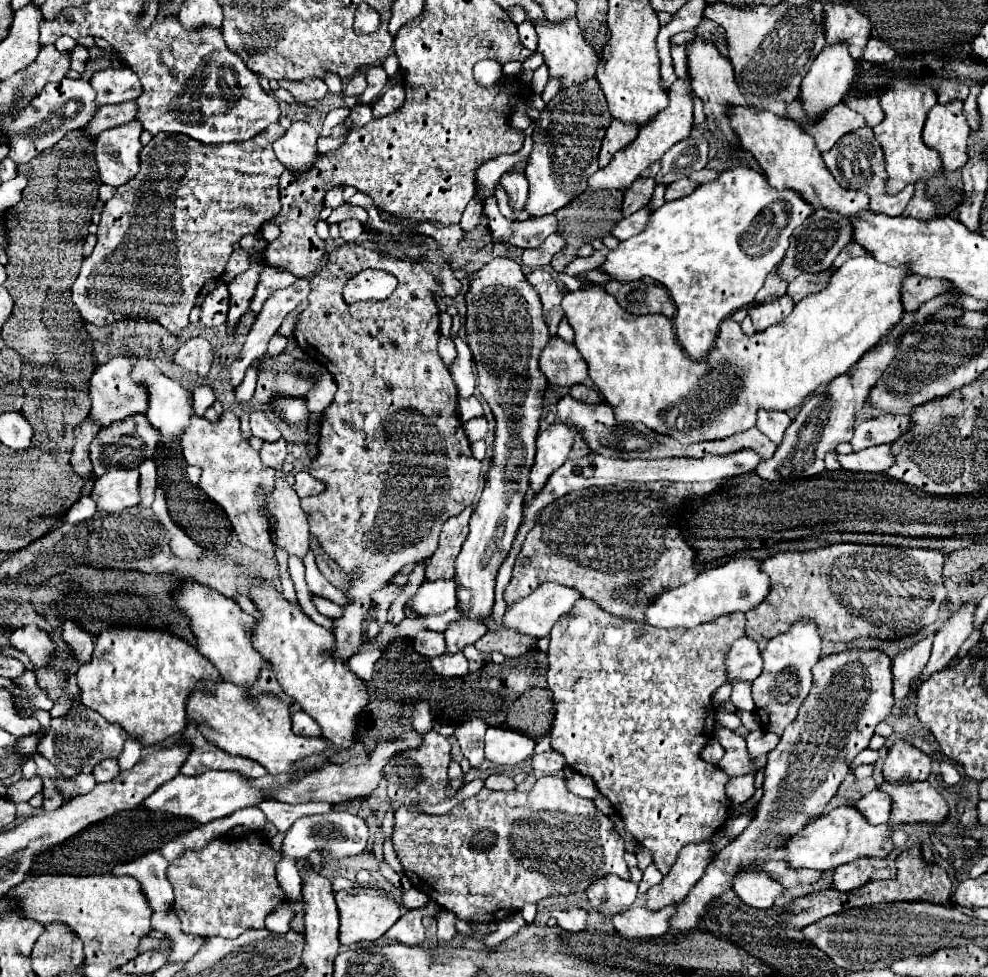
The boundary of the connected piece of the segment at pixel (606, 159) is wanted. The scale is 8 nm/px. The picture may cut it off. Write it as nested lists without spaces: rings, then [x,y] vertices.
[[[610,122],[610,128],[606,128],[606,136],[602,140],[602,148],[598,154],[598,166],[608,166],[616,152],[628,148],[634,142],[636,134],[638,130],[634,130],[634,126],[626,126],[624,122]]]

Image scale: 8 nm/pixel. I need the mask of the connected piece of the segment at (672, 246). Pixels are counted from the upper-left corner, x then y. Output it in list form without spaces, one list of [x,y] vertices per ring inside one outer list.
[[[734,164],[730,170],[720,172],[716,182],[702,184],[690,196],[666,202],[658,208],[640,234],[622,240],[618,248],[606,254],[600,270],[622,284],[650,276],[666,286],[676,304],[674,326],[678,340],[692,358],[700,360],[710,352],[720,322],[738,308],[754,302],[766,276],[782,264],[794,228],[798,228],[812,212],[812,206],[802,202],[800,194],[774,190],[756,170],[744,164]]]

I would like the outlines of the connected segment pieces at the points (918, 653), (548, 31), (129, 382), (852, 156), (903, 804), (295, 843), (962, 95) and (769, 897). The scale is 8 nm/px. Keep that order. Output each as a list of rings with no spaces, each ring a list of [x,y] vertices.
[[[926,638],[922,642],[918,642],[916,646],[908,648],[906,652],[898,654],[892,662],[892,694],[894,700],[904,700],[910,692],[910,682],[924,670],[928,658],[930,658],[930,650],[932,650],[932,638]]]
[[[572,18],[570,22],[564,22],[562,26],[550,26],[546,20],[534,26],[538,32],[538,52],[544,56],[544,64],[548,66],[550,76],[560,80],[560,88],[570,88],[596,76],[596,70],[600,66],[600,54],[594,52],[584,42],[584,36],[578,28],[576,18]]]
[[[112,358],[108,364],[100,366],[90,378],[90,420],[98,422],[102,428],[108,428],[112,422],[128,418],[132,414],[146,414],[148,408],[148,390],[142,382],[132,378],[134,364],[130,358]]]
[[[870,128],[858,130],[858,134],[846,134],[842,136],[842,142],[834,146],[832,150],[822,154],[826,168],[830,174],[836,178],[836,182],[844,188],[854,188],[854,190],[864,190],[870,196],[870,210],[872,212],[882,212],[888,216],[900,216],[908,204],[908,200],[914,194],[914,186],[906,186],[900,194],[896,196],[886,196],[884,186],[886,186],[886,172],[884,172],[884,162],[882,162],[882,148],[878,146],[878,140],[874,138]]]
[[[884,782],[880,790],[894,798],[892,824],[942,824],[948,816],[946,800],[928,782],[916,782],[914,786]]]
[[[332,810],[328,814],[322,816],[304,816],[300,820],[294,822],[294,826],[286,832],[284,844],[282,844],[282,858],[276,866],[276,878],[286,894],[288,900],[296,900],[300,896],[300,876],[298,876],[298,868],[296,862],[300,858],[306,858],[306,854],[314,852],[314,850],[322,850],[332,854],[334,858],[344,858],[344,856],[352,856],[352,854],[360,854],[364,852],[366,844],[368,844],[368,836],[370,830],[366,826],[366,822],[360,816],[354,816],[346,810]]]
[[[944,80],[940,86],[938,86],[938,102],[940,104],[948,104],[952,100],[966,100],[968,96],[968,86],[966,84],[960,84],[956,80]]]
[[[750,870],[734,880],[734,892],[752,908],[770,908],[784,890],[764,870]]]

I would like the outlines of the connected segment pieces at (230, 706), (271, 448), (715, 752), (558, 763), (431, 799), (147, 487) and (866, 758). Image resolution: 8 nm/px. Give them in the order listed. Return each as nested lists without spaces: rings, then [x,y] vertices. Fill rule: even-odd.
[[[220,682],[216,686],[216,694],[194,692],[186,702],[186,712],[188,718],[200,726],[200,732],[218,748],[234,756],[256,760],[270,774],[286,774],[294,770],[296,762],[302,762],[308,756],[324,754],[324,738],[302,738],[292,732],[290,710],[280,698],[266,694],[258,698],[258,702],[250,702],[250,694],[252,692],[248,688]]]
[[[278,440],[278,442],[264,442],[262,450],[260,450],[260,458],[262,458],[262,464],[264,466],[270,466],[270,468],[280,468],[284,458],[286,458],[286,442],[284,440]]]
[[[712,740],[712,742],[708,742],[708,744],[704,746],[704,750],[700,752],[700,756],[702,756],[702,760],[704,760],[704,762],[718,764],[718,762],[722,760],[722,756],[724,756],[724,748],[722,748],[722,746],[718,746],[718,742],[716,742],[716,740]]]
[[[548,750],[544,754],[534,754],[532,756],[532,768],[536,774],[560,774],[566,768],[566,760],[560,752]]]
[[[434,730],[424,736],[422,748],[398,754],[398,770],[392,764],[394,780],[386,780],[392,810],[396,810],[400,806],[406,806],[406,808],[414,806],[416,810],[420,810],[424,814],[446,814],[454,806],[458,806],[462,800],[476,795],[484,787],[484,781],[476,779],[465,785],[465,792],[458,792],[458,795],[451,798],[447,797],[446,770],[448,770],[448,764],[450,764],[450,744],[442,734],[438,734]]]
[[[144,460],[140,464],[140,496],[144,506],[150,506],[154,502],[154,490],[156,490],[156,464],[152,460]]]
[[[866,748],[866,750],[862,750],[856,758],[854,758],[854,762],[850,764],[850,768],[854,770],[856,766],[860,766],[860,764],[870,764],[870,762],[876,762],[878,760],[878,750],[870,750],[870,748]]]

